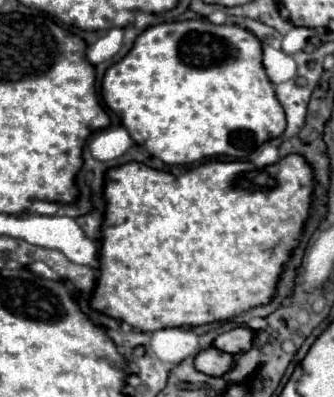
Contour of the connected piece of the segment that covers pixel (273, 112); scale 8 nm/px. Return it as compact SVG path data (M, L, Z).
M203 17L145 29L133 49L107 69L101 91L133 141L167 165L189 165L211 157L243 159L285 131L283 107L263 67L261 41L239 25L215 25Z

